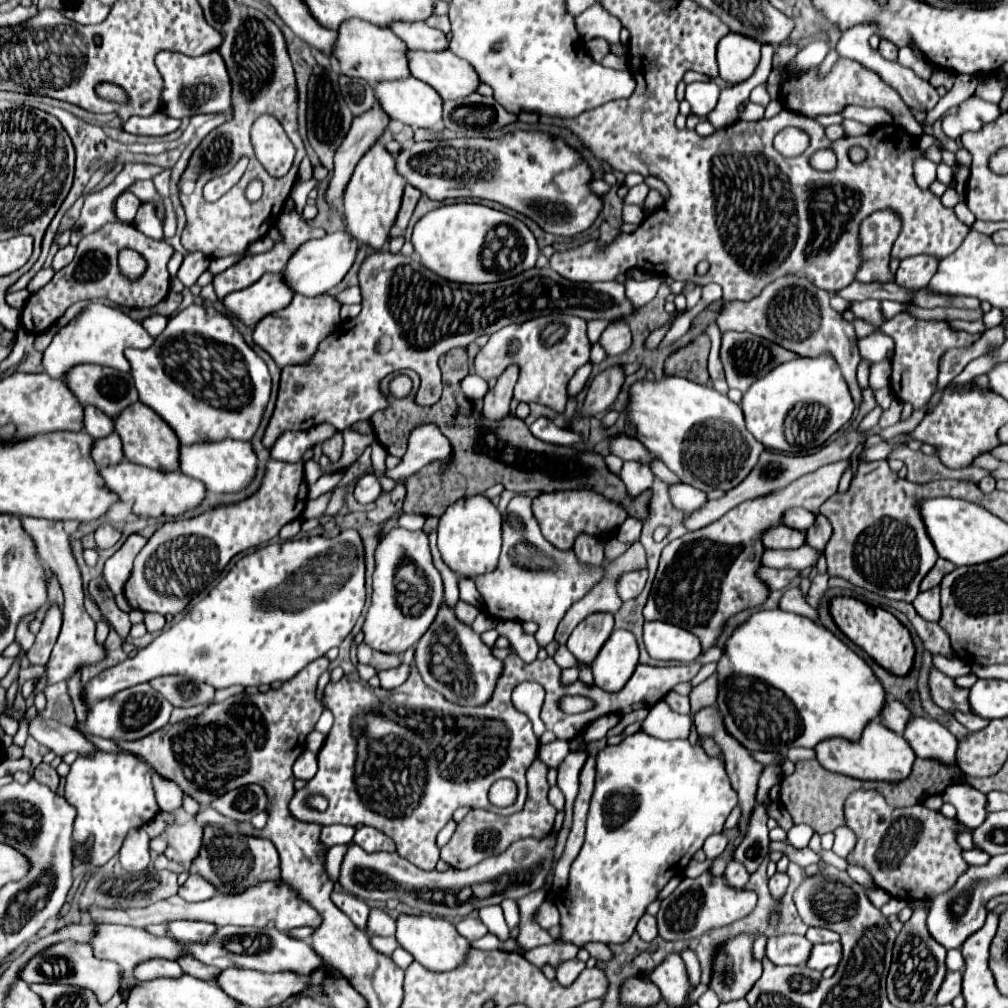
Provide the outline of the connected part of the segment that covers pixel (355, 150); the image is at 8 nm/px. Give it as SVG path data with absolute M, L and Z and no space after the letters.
M378 104L362 116L354 118L348 134L344 136L334 156L334 172L324 194L330 206L334 206L334 202L342 198L346 184L354 172L354 166L358 164L358 158L362 158L362 154L374 144L374 138L382 138L386 124L388 116L382 114L382 108Z

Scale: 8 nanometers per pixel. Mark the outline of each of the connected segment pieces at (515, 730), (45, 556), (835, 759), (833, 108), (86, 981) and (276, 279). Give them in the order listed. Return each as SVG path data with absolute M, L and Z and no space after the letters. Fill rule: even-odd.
M510 650L492 698L476 708L462 708L448 702L440 692L422 682L414 666L410 678L402 686L390 690L388 696L382 696L382 700L378 700L378 690L364 682L356 672L344 674L338 682L328 682L322 694L322 704L334 714L334 724L318 752L318 772L302 790L296 790L288 810L300 822L316 822L322 826L370 824L394 838L402 858L422 870L434 870L440 858L436 836L452 818L456 808L472 806L510 816L520 812L524 806L526 770L538 756L538 738L532 732L528 716L518 712L510 700L512 690L520 682L532 680L546 690L540 712L546 730L552 731L558 739L572 740L582 734L588 722L604 714L622 716L638 706L652 708L670 692L672 686L694 678L698 670L698 662L664 668L638 664L628 684L620 692L610 694L598 686L588 688L580 680L572 686L562 686L562 670L552 658L526 664ZM564 696L584 696L590 698L594 706L580 714L564 714L560 710L560 700ZM396 716L412 716L412 726L400 722ZM440 770L456 770L456 774L446 776ZM500 778L510 778L518 786L518 798L508 808L496 808L488 802L488 790ZM310 794L324 794L330 802L328 810L308 810L304 800Z
M22 518L22 528L34 538L34 544L36 544L36 550L38 550L42 562L46 562L46 566L56 574L56 578L62 586L62 592L64 592L64 624L62 624L58 642L52 650L52 656L46 664L46 686L50 686L50 684L68 680L70 674L84 668L86 664L102 660L104 658L104 646L98 644L94 638L96 624L84 608L84 588L82 588L80 568L78 568L76 558L72 554L70 538L64 532L62 522L42 520L42 518Z
M872 720L864 726L860 740L850 742L846 738L826 738L824 742L818 742L814 752L822 768L852 776L852 778L862 778L862 780L896 782L896 780L906 778L906 774L910 774L912 764L914 764L914 752L904 742L904 738L888 730L886 726L882 726L878 720Z
M840 58L832 66L832 70L822 78L820 78L816 66L812 66L808 70L798 70L798 72L786 74L780 84L780 102L786 110L800 112L806 118L818 118L824 114L840 114L850 104L864 106L864 108L880 106L880 108L886 108L894 116L896 126L900 126L914 138L922 136L922 124L914 118L910 108L902 102L900 94L894 88L890 88L876 72L864 68L862 64L858 64L854 60ZM902 118L906 118L906 120L902 120Z
M64 940L58 942L40 954L32 956L18 972L18 978L32 984L32 982L62 982L62 984L72 984L72 986L86 986L94 990L100 1002L106 1002L112 998L112 994L120 992L120 966L114 962L98 960L94 958L92 950L88 944L80 944L74 940Z
M284 272L264 274L252 286L228 294L224 306L234 312L246 326L254 326L264 316L286 308L294 298L292 286L286 282Z

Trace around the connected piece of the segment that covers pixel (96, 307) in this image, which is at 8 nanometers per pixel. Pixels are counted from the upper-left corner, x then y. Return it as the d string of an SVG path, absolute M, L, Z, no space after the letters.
M94 302L94 304L88 304L78 314L78 318L74 318L72 322L68 322L64 328L56 332L56 336L52 338L52 344L44 352L42 364L52 378L62 378L62 374L66 374L66 370L70 370L70 366L76 366L78 362L94 362L100 366L112 366L116 370L128 372L130 364L124 358L124 350L126 348L142 350L150 346L150 342L154 342L154 338L140 326L140 322L132 320L118 308Z

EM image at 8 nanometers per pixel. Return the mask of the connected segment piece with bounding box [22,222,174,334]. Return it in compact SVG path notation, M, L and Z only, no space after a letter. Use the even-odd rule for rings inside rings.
M122 222L106 224L106 226L98 228L96 232L84 236L78 244L78 252L76 252L74 260L68 266L64 266L62 270L58 270L46 286L42 286L34 294L30 294L30 298L26 300L26 304L22 308L22 326L32 334L40 334L46 328L50 328L78 300L108 298L120 306L152 308L160 300L164 300L170 290L166 264L168 264L172 252L174 252L172 246L140 234L140 230L134 230L134 226L130 226L130 224L122 224ZM122 248L136 250L138 254L142 254L146 258L146 264L148 264L146 274L142 274L138 280L128 280L126 276L120 274L118 252Z

